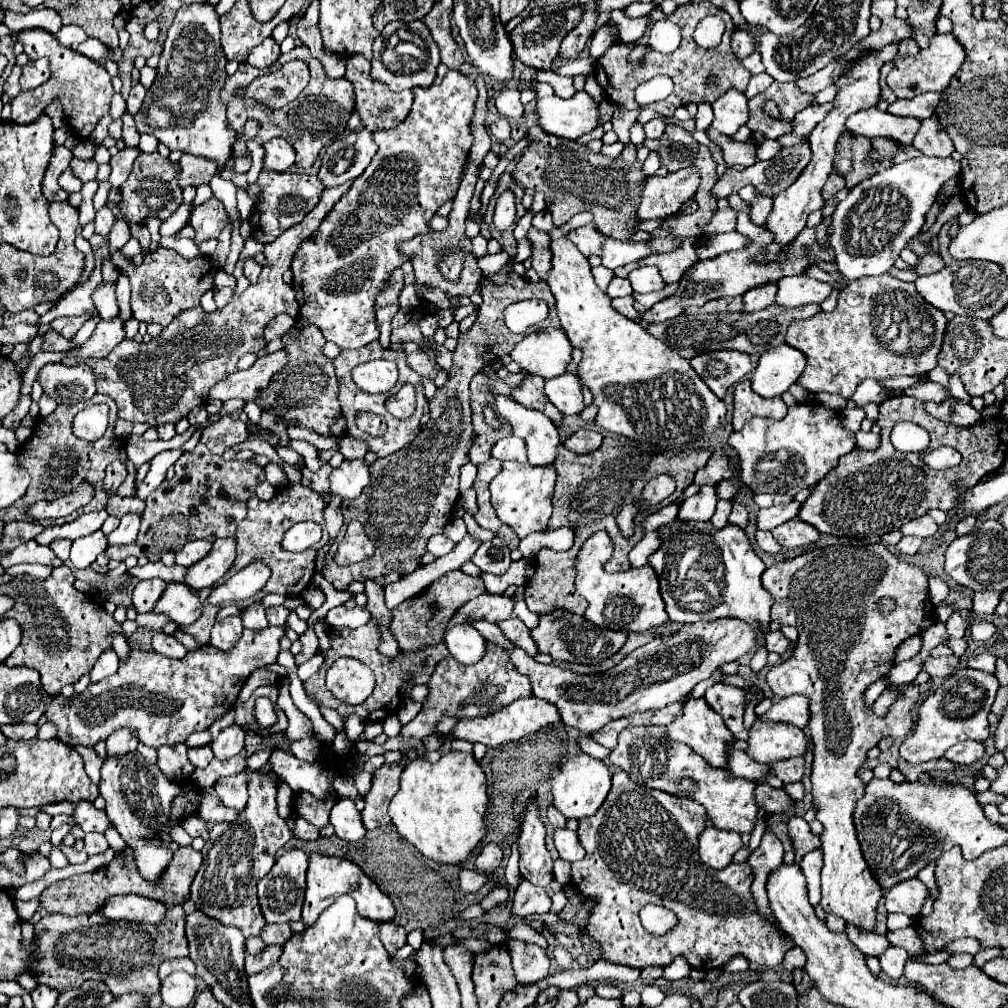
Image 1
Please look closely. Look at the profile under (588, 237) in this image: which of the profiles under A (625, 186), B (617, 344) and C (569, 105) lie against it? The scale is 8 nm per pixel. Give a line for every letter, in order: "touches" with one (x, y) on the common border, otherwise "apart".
A: touches (598, 229)
B: touches (575, 246)
C: apart

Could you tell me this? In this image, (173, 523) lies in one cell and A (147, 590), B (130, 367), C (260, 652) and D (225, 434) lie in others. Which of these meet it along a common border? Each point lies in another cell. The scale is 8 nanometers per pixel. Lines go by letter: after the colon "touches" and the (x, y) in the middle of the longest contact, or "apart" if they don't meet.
A: apart
B: apart
C: apart
D: touches (209, 449)

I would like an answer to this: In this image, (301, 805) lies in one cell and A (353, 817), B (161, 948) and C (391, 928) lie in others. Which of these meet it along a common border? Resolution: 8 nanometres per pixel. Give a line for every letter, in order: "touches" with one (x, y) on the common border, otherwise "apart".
A: touches (331, 808)
B: apart
C: apart

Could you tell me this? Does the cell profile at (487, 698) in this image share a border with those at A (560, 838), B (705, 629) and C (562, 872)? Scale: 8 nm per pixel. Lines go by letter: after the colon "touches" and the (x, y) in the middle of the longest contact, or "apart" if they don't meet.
A: apart
B: touches (513, 664)
C: apart

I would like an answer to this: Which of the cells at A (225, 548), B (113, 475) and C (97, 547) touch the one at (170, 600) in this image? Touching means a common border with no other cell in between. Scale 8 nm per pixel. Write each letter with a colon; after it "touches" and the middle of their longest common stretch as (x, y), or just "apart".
A: touches (189, 586)
B: apart
C: apart

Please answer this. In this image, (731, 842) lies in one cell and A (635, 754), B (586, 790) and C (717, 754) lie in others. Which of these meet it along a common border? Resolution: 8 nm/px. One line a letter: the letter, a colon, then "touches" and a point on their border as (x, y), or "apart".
A: touches (727, 830)
B: apart
C: apart

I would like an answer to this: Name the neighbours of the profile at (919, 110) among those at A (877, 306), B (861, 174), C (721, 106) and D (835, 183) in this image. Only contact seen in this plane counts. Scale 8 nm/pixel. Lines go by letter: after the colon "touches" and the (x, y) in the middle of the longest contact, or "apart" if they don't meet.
A: apart
B: apart
C: apart
D: apart

